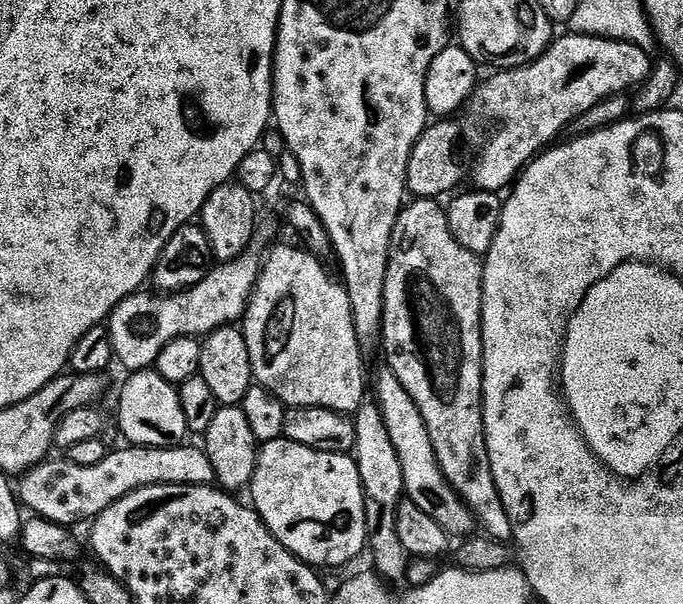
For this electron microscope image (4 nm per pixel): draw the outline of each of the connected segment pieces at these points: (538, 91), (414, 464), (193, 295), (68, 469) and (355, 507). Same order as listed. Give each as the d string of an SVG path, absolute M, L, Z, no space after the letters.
M557 35L537 60L520 68L493 71L493 76L485 80L483 77L473 89L466 112L484 123L484 136L488 139L476 165L470 168L470 180L472 176L479 191L503 193L567 124L575 125L586 110L607 96L635 89L652 72L653 57L634 44L604 37L567 35Z
M381 366L376 372L374 403L380 409L380 414L386 424L386 431L390 434L391 447L398 450L398 463L402 466L406 499L414 502L414 506L418 506L418 510L432 512L434 508L432 496L436 496L437 508L434 508L434 515L438 526L442 526L444 531L449 534L455 534L455 532L471 533L473 531L471 528L474 528L472 514L464 504L460 503L460 497L452 491L445 480L436 462L434 446L430 442L426 424L414 398L410 398L406 386L402 386L402 382L387 366Z
M242 255L236 260L217 263L194 287L156 298L160 300L151 300L145 294L125 298L106 321L113 357L118 362L120 359L121 366L128 368L129 373L143 372L155 365L160 351L174 338L203 338L215 328L239 321L247 309L248 299L252 297L262 267L259 259L248 259L247 255Z
M183 444L178 447L156 448L140 445L123 445L124 448L111 449L98 464L82 466L69 458L53 460L48 458L23 473L18 482L18 498L21 505L33 515L58 524L63 528L78 522L91 521L100 515L102 510L108 509L114 501L121 500L126 494L148 485L215 485L216 475L214 466L210 462L207 452L199 445Z
M270 440L259 445L256 454L256 469L252 475L252 483L250 485L250 493L252 492L251 503L256 509L256 513L260 515L264 525L272 532L272 536L279 544L290 554L294 554L304 564L311 564L317 570L325 570L324 568L340 568L343 564L348 564L360 551L365 551L368 542L368 527L366 526L366 500L364 499L364 487L362 486L362 478L358 474L358 466L355 459L351 455L342 452L323 452L322 450L314 450L310 446L302 446L293 440Z

